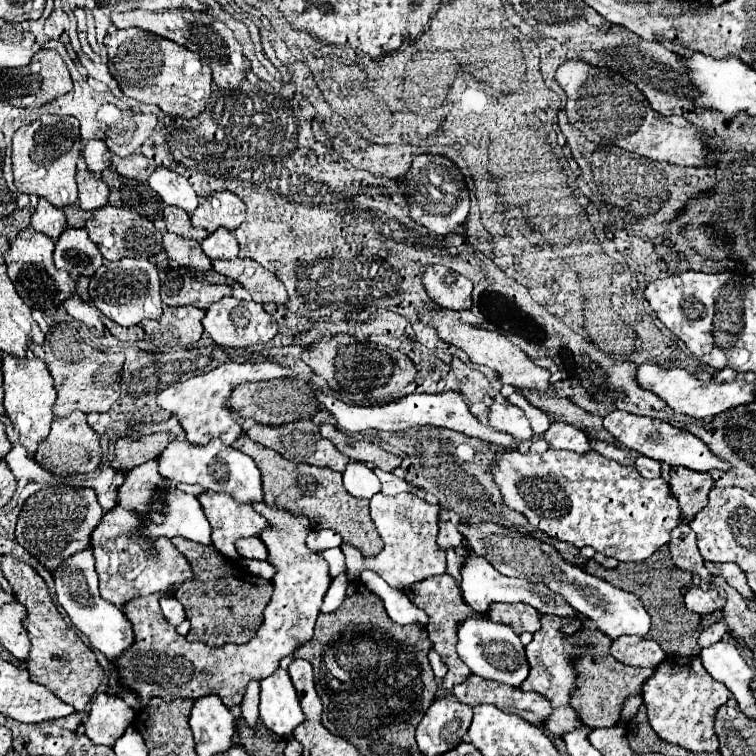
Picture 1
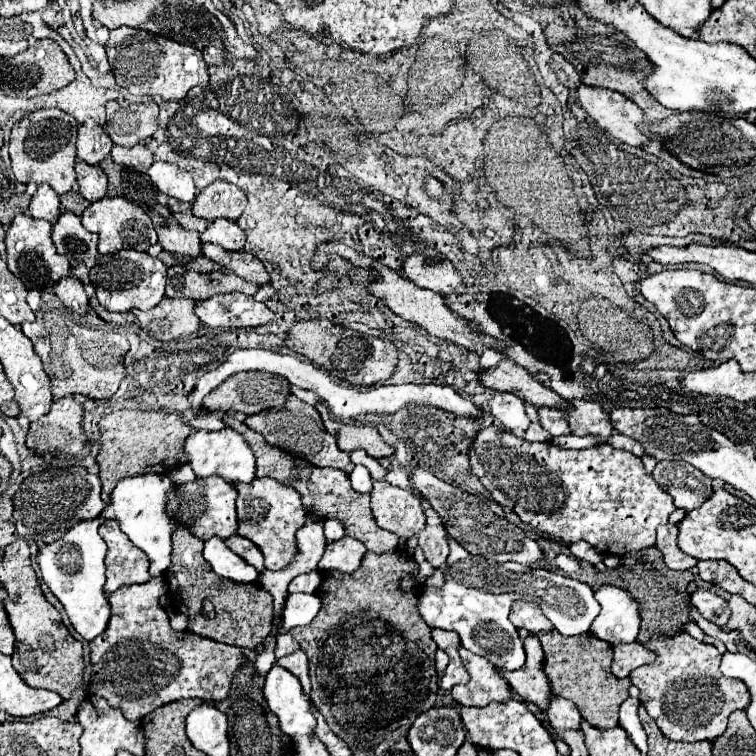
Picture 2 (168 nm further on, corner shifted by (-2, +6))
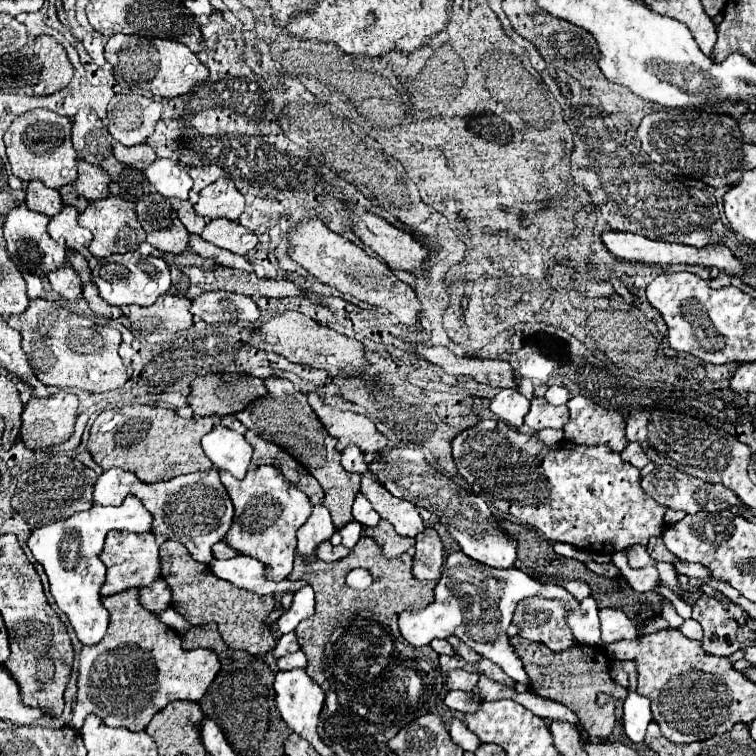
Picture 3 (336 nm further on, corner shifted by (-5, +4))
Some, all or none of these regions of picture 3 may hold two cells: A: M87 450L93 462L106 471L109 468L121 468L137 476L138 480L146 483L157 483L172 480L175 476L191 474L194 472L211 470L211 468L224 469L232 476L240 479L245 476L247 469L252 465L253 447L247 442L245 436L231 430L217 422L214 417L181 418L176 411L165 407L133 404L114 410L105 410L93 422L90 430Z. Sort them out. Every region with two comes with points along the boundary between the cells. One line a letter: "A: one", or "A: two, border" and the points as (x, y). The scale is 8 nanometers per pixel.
A: two, border (216, 423), (200, 439), (202, 451), (213, 466)

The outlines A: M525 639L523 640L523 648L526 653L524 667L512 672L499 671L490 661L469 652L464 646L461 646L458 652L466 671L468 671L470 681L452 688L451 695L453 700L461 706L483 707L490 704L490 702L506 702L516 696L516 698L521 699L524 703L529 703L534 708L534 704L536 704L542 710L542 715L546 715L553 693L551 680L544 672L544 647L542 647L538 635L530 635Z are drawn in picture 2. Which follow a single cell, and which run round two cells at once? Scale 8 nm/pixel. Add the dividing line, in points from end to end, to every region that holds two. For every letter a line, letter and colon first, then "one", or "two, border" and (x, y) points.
A: two, border (499, 671), (507, 683), (514, 695)

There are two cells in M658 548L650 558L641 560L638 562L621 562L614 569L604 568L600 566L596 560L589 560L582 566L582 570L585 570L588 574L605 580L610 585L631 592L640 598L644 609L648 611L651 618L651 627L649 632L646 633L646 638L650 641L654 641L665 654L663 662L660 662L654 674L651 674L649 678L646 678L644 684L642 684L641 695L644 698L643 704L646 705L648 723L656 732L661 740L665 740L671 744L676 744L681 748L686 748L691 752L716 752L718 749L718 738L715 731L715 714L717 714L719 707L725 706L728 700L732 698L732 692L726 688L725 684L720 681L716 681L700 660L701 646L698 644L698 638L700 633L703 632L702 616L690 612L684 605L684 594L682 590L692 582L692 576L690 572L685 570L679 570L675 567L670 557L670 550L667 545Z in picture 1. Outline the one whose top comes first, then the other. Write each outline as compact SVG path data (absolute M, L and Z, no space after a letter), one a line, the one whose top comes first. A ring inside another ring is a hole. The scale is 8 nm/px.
M667 545L661 547L646 560L638 562L620 561L614 569L604 568L596 560L589 560L581 568L588 574L601 578L610 585L631 592L640 598L644 609L648 611L651 618L651 627L646 633L646 638L660 645L668 657L698 656L701 652L698 638L703 632L701 623L703 617L686 609L686 605L684 605L685 595L682 594L684 588L693 584L693 574L675 567Z
M700 656L664 658L654 674L642 684L641 695L646 705L648 723L661 740L686 748L691 752L716 752L718 738L715 731L715 714L732 698L725 684L716 681L700 660Z

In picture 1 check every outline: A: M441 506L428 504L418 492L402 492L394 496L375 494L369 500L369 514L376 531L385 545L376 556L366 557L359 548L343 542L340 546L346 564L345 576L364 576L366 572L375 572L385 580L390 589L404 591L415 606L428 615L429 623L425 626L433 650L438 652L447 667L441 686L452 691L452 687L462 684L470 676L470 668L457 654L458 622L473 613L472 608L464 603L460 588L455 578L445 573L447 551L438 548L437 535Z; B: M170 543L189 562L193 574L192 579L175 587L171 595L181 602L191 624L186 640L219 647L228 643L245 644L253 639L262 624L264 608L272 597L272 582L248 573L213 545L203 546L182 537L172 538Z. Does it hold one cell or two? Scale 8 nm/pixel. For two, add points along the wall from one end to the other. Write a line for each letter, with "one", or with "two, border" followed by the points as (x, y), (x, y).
A: two, border (444, 573), (430, 575), (411, 583), (403, 590)
B: one

